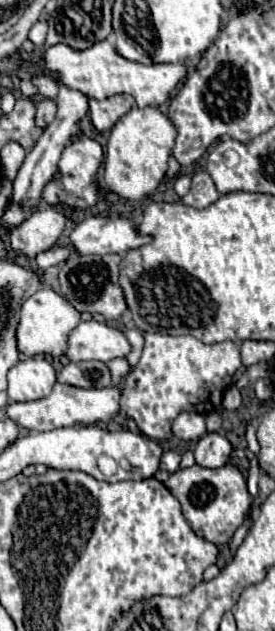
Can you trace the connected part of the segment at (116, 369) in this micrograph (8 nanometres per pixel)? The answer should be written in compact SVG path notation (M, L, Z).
M116 358L116 360L110 360L110 362L108 362L108 368L110 368L112 378L120 378L120 376L124 376L124 374L130 370L130 368L128 368L126 358Z

